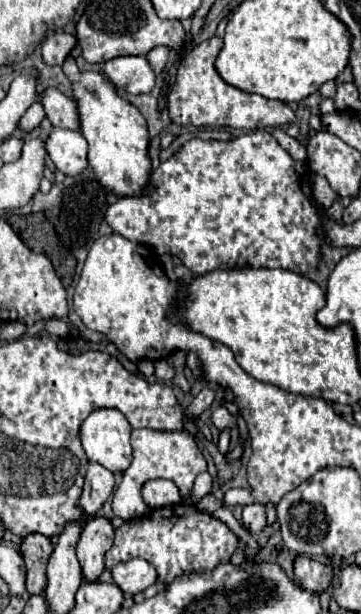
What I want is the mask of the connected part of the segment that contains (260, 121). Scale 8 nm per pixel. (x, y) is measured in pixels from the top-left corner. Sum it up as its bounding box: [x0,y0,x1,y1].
[167,36,295,130]

